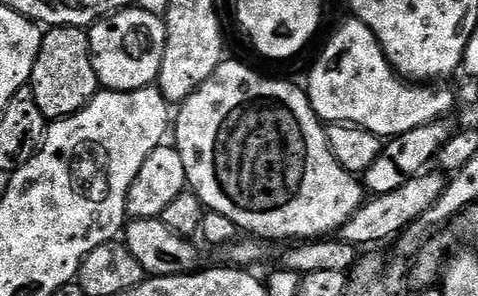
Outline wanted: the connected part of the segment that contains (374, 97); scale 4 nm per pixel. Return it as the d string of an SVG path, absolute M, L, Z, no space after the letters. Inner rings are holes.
M351 17L349 21L328 41L319 55L319 60L309 67L307 96L324 124L352 123L354 127L365 129L380 137L390 137L409 133L421 125L429 125L438 119L448 118L455 107L455 95L447 85L408 85L396 75L390 61L385 57L377 37L361 22Z

